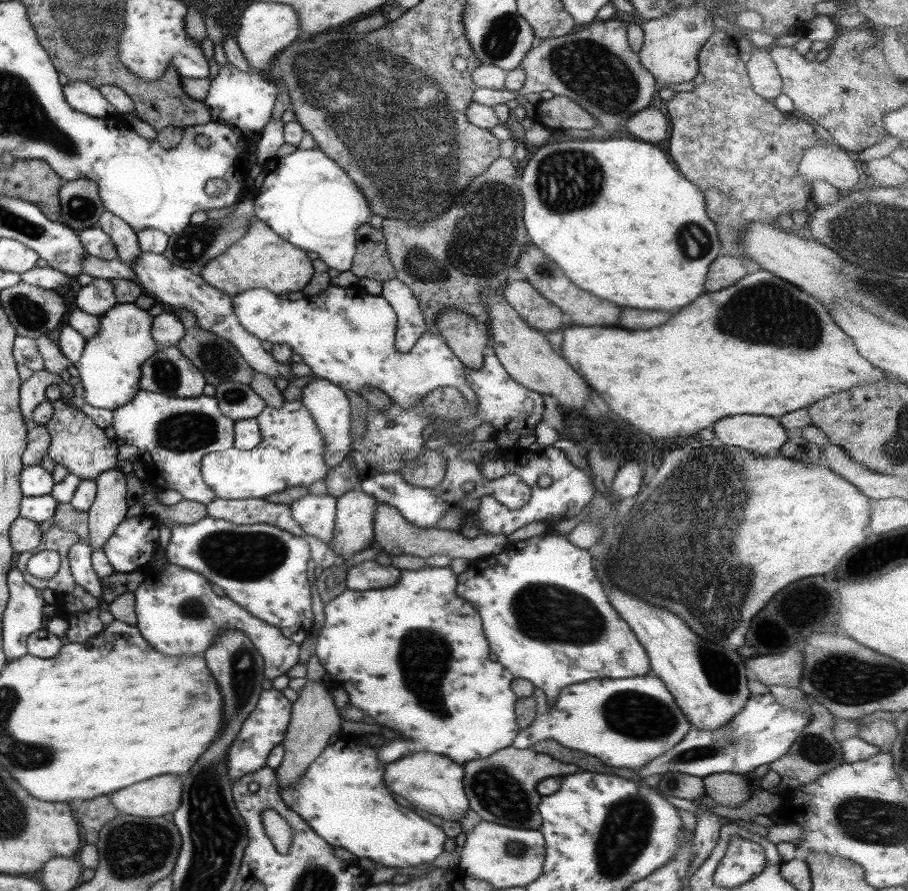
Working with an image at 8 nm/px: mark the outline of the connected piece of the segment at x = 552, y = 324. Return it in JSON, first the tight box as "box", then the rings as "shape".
{"box":[501,280,561,331],"shape":[[[525,280],[507,282],[501,292],[519,318],[535,331],[554,331],[561,325],[561,309],[543,298]]]}

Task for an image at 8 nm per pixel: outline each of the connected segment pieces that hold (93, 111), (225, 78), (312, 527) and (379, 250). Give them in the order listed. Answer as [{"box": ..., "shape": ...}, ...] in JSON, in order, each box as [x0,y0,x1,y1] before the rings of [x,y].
[{"box":[62,82,116,118],"shape":[[[73,82],[73,84],[67,84],[67,86],[63,86],[62,93],[65,102],[73,110],[83,112],[87,116],[103,118],[116,114],[115,108],[105,100],[97,88],[89,86],[89,83]]]},{"box":[202,63,278,140],"shape":[[[228,63],[219,67],[217,75],[209,81],[209,90],[202,103],[207,108],[211,121],[227,126],[233,133],[249,140],[270,121],[271,109],[278,93],[278,87],[265,79],[264,74],[257,70],[243,72]]]},{"box":[288,493,335,544],"shape":[[[307,493],[288,506],[291,518],[301,526],[306,535],[329,544],[335,524],[335,497]]]},{"box":[349,222,395,282],"shape":[[[366,222],[357,227],[353,236],[355,254],[349,270],[358,278],[373,278],[383,282],[395,279],[395,271],[388,259],[382,232]]]}]

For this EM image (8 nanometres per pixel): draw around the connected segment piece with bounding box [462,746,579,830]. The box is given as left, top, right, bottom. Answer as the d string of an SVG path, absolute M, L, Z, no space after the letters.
M507 746L507 748L489 754L487 758L475 758L475 760L467 760L463 764L463 792L468 800L468 809L477 814L481 818L480 821L517 830L538 830L542 819L538 811L541 795L535 790L537 783L559 774L575 774L577 770L579 770L577 766L567 766L567 764L555 762L547 754L533 752L531 748L517 750L513 746Z

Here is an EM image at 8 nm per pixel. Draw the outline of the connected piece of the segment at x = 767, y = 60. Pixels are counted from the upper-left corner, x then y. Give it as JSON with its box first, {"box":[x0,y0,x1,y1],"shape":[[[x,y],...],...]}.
{"box":[744,49,781,100],"shape":[[[753,49],[751,51],[751,56],[747,58],[744,63],[750,85],[752,86],[753,91],[755,91],[755,94],[773,100],[775,96],[781,93],[781,77],[779,76],[779,71],[771,60],[769,53],[760,49]]]}

